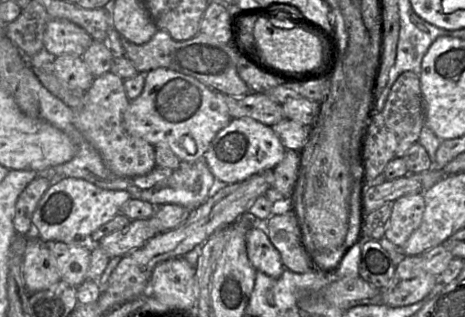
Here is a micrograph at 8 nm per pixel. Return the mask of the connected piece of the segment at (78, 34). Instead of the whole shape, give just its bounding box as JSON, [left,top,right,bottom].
[44,19,93,57]

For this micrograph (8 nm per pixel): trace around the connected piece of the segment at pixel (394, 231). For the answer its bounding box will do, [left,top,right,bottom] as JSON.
[385,194,425,248]

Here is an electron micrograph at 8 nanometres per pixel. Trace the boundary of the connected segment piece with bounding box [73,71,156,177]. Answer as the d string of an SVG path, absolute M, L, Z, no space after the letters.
M110 71L94 78L84 96L84 105L73 109L74 126L100 153L107 168L119 177L143 176L156 167L154 146L129 134L124 127L124 114L130 102L125 92L124 80Z

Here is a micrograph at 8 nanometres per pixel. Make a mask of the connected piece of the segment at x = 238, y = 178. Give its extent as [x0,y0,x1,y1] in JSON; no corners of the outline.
[204,118,286,185]

